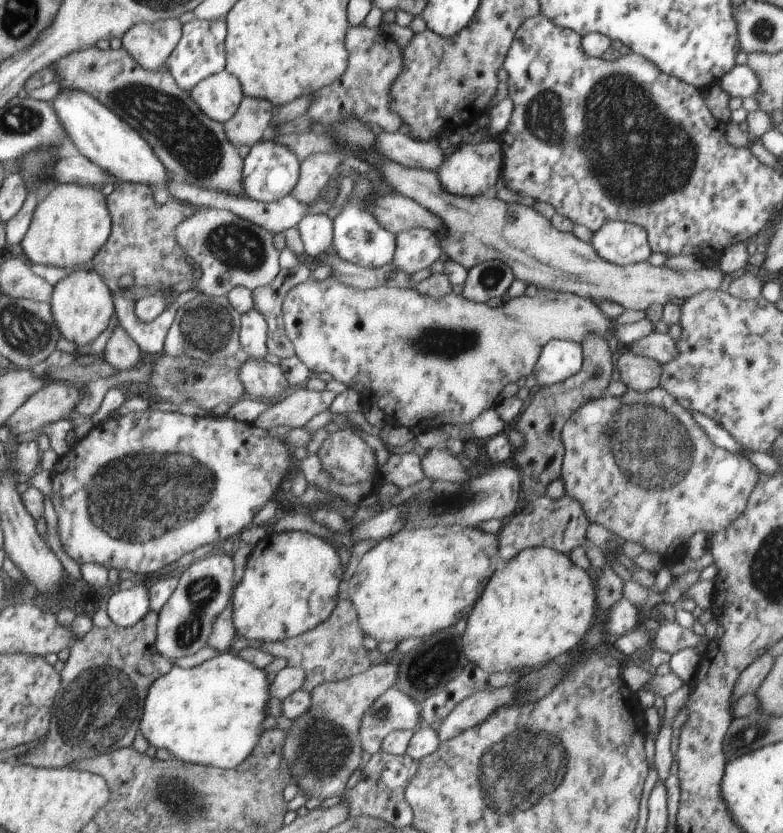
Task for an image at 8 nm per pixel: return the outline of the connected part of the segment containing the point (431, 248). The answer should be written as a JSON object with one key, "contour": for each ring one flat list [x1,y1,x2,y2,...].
{"contour":[[410,228,395,235,396,248,393,263,402,272,412,275,429,268,443,253,438,237,426,228]]}

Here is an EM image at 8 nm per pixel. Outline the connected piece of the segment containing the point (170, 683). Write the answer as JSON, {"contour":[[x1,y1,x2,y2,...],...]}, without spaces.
{"contour":[[230,651,190,669,175,664,149,688,142,717,144,738,190,764,240,767,257,750,264,735,260,726,271,696,267,675,265,669]]}

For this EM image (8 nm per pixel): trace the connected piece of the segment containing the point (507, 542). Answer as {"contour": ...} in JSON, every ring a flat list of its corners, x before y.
{"contour":[[564,494,562,498,556,500,542,495,532,502,526,503,520,512,515,513,504,522,498,532,498,552,499,556,506,562,512,560,522,550,546,546,553,548,560,554,569,554,570,550,578,546,587,546,586,530,590,520,585,515,585,511,570,495]]}

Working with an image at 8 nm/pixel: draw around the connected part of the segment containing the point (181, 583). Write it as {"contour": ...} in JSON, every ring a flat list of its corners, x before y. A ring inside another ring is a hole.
{"contour":[[226,554,204,556,194,560,187,569,179,570,178,586,166,604,160,609,157,620,157,649,162,656,176,662,179,658,192,656,207,646,218,614,232,602,232,574,234,564]]}

